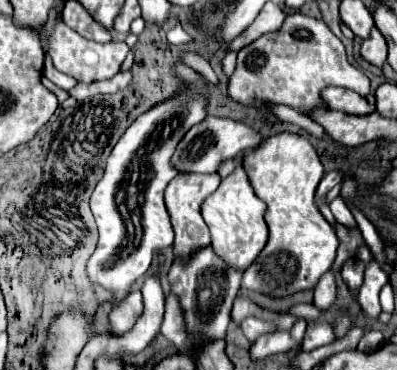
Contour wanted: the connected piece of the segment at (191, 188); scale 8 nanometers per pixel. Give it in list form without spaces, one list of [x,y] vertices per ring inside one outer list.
[[[192,173],[192,175],[176,175],[172,179],[172,183],[168,183],[166,187],[166,193],[164,193],[164,201],[166,201],[166,209],[170,213],[170,221],[172,221],[172,227],[174,227],[174,233],[176,233],[176,239],[174,239],[174,255],[178,257],[188,257],[192,255],[196,249],[204,247],[210,243],[210,233],[208,233],[208,227],[200,215],[200,205],[202,201],[212,193],[216,191],[216,187],[220,185],[220,175],[218,173]]]

